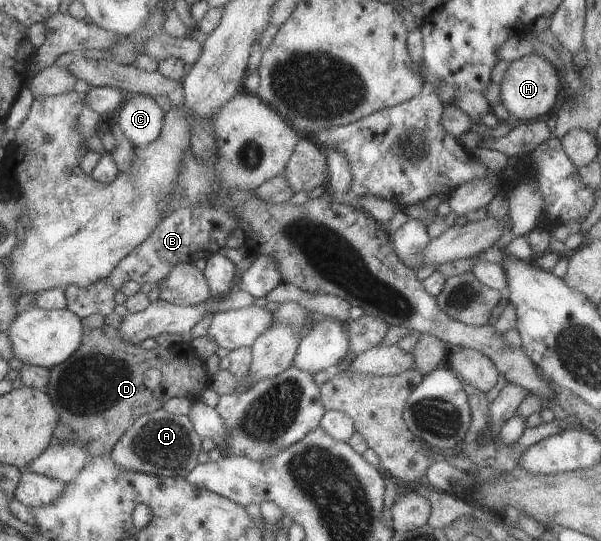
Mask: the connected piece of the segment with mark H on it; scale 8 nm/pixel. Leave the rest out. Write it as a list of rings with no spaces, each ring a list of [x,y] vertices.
[[[535,53],[511,61],[499,85],[500,101],[504,109],[519,123],[544,118],[548,111],[555,109],[563,96],[558,71],[544,56]]]

